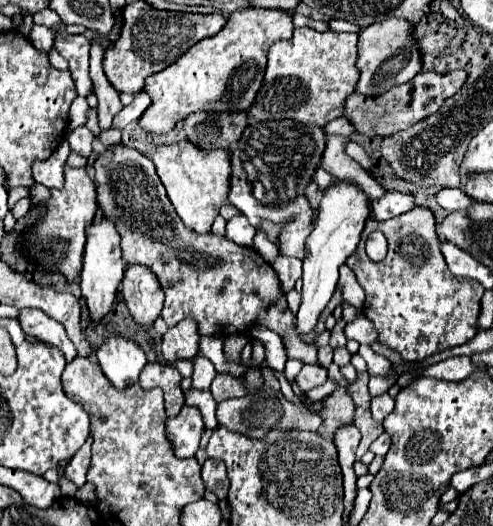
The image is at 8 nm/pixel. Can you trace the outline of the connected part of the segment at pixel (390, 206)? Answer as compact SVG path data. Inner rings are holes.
M389 193L377 201L373 201L373 217L377 221L385 221L391 217L397 217L409 209L417 207L413 195L407 193Z

